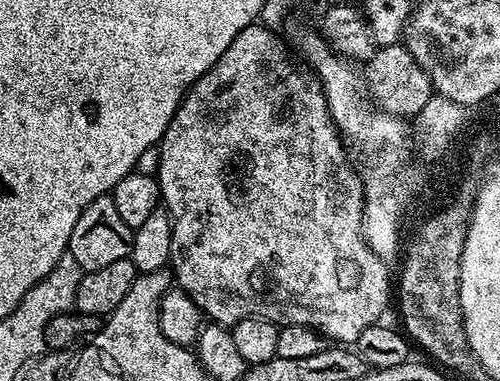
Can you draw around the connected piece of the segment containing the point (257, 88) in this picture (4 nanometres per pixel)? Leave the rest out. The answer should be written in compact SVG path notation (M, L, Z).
M261 23L239 31L216 65L212 65L194 85L189 86L175 115L167 123L167 131L161 136L156 150L155 176L161 189L163 208L173 225L169 260L175 265L177 261L176 284L214 324L232 327L245 318L261 317L275 322L279 327L306 325L333 343L356 343L367 327L378 324L384 318L381 316L389 305L389 269L385 266L388 264L375 255L375 251L371 251L365 238L365 182L351 164L346 142L329 113L321 80L308 64L300 65L289 54L288 47L276 35L272 28L266 28Z

